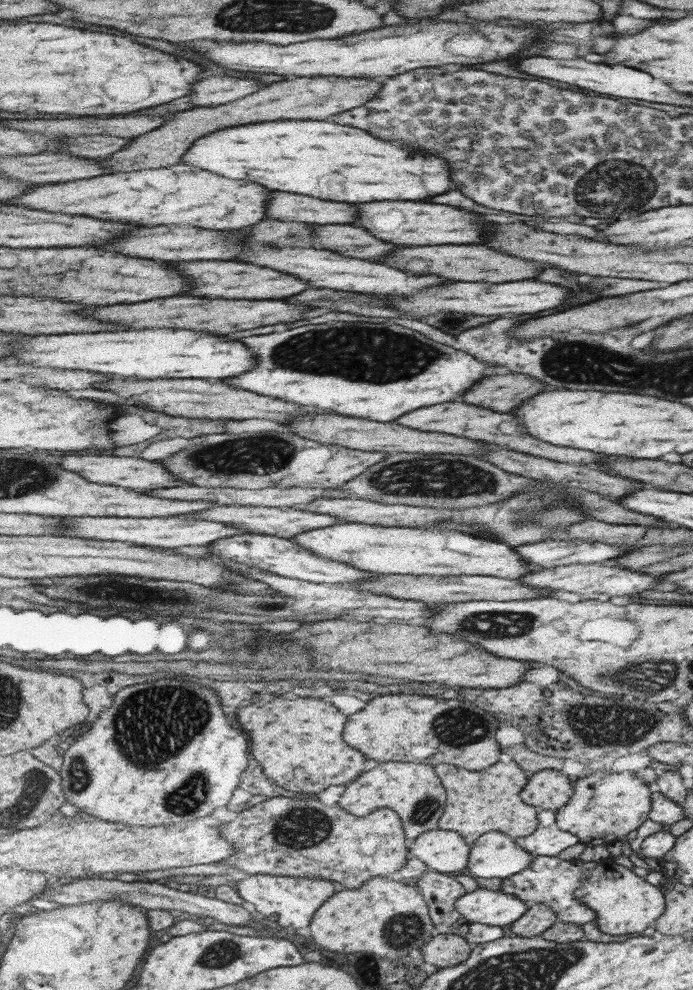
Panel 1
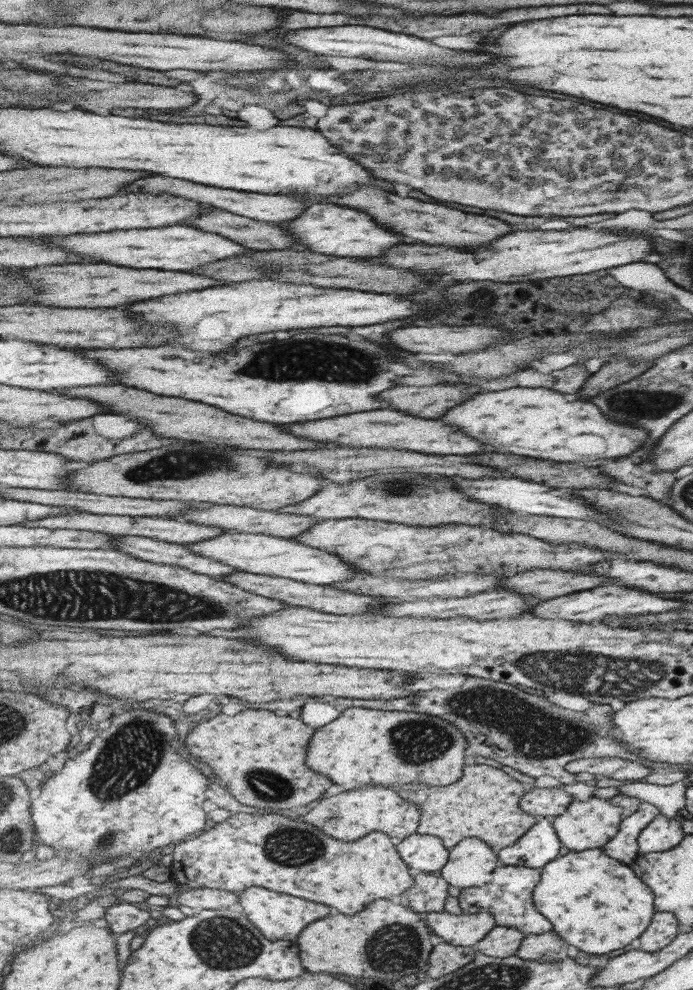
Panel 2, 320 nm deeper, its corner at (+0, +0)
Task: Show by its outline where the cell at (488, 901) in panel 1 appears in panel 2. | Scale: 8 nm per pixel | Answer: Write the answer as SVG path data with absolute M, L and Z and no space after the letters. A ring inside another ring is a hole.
M435 912L426 914L425 919L441 940L455 946L477 945L497 926L495 917L487 912L459 916Z

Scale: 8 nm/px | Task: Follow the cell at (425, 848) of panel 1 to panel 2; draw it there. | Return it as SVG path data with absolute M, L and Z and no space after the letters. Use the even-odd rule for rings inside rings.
M419 832L397 841L398 851L410 868L420 873L439 873L450 860L442 838Z

